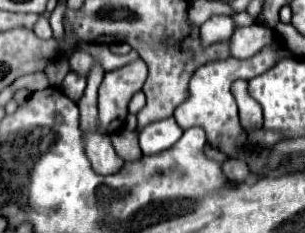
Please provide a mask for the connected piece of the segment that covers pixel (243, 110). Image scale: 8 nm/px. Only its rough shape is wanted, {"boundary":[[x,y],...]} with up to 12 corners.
{"boundary":[[236,80],[231,92],[246,131],[263,126],[263,111],[250,98],[248,81]]}

